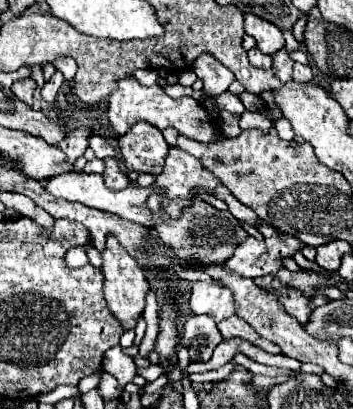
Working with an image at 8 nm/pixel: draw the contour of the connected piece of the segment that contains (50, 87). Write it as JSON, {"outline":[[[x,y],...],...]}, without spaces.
{"outline":[[[56,71],[54,73],[54,77],[50,79],[50,81],[46,81],[44,83],[44,87],[42,87],[42,99],[44,101],[48,101],[48,103],[54,103],[54,99],[56,99],[56,93],[58,93],[58,89],[60,89],[60,85],[64,83],[64,77],[62,77],[62,73],[60,71]]]}

